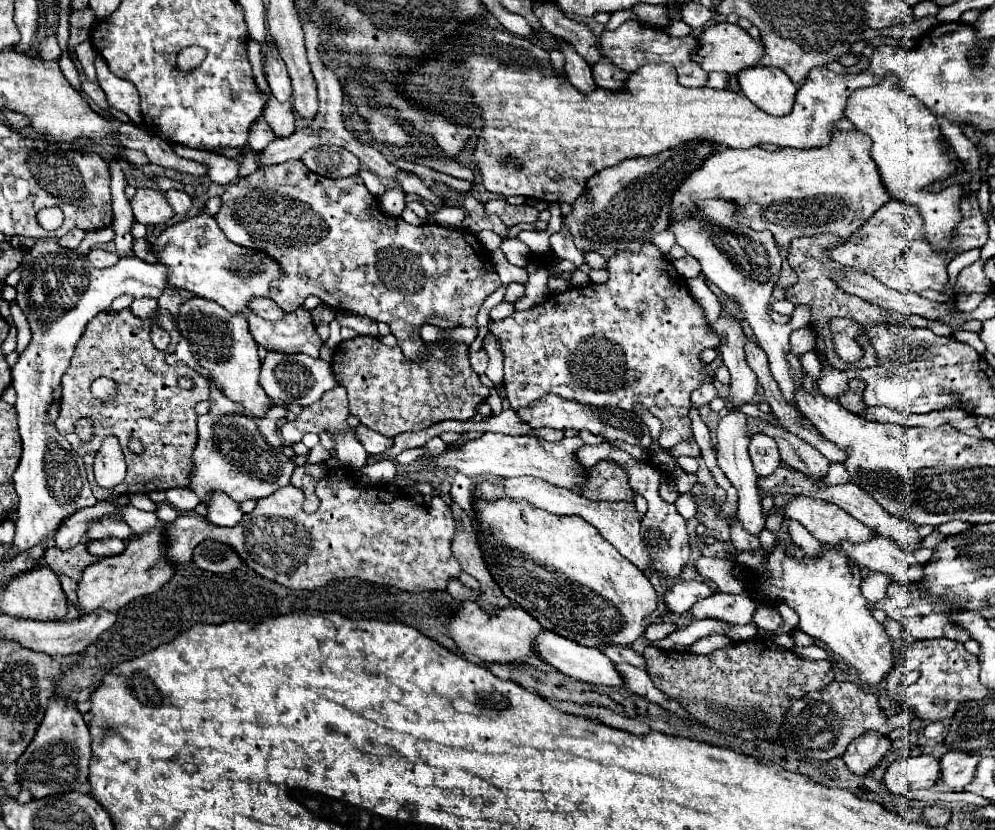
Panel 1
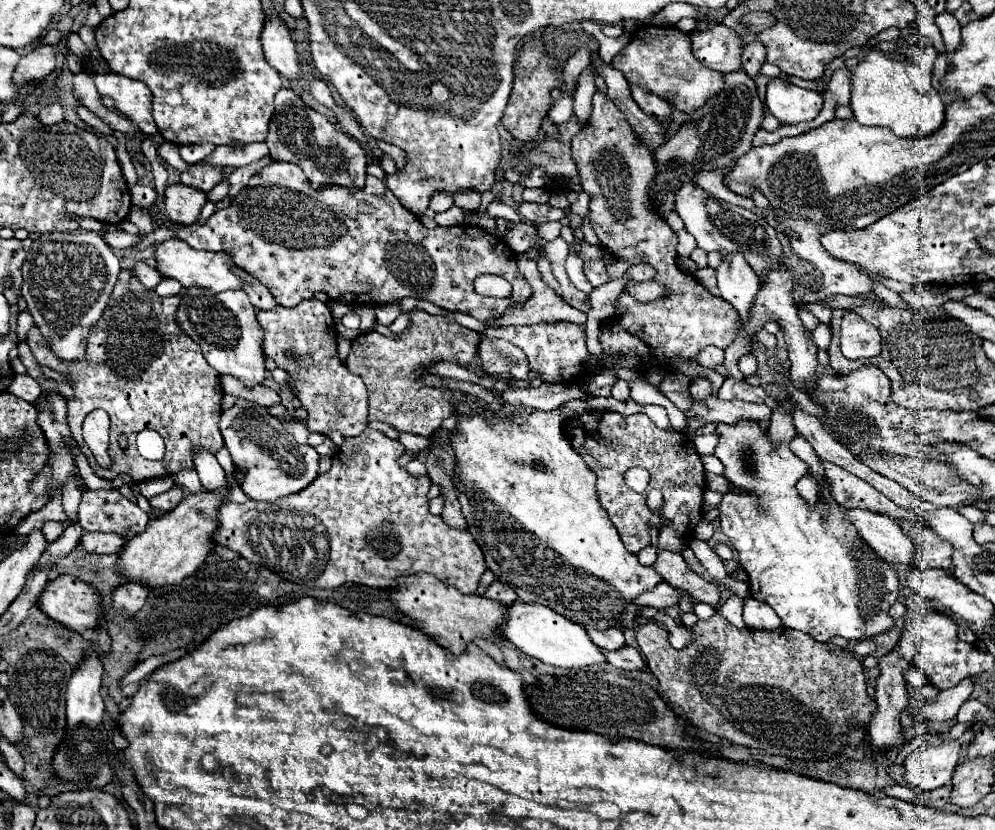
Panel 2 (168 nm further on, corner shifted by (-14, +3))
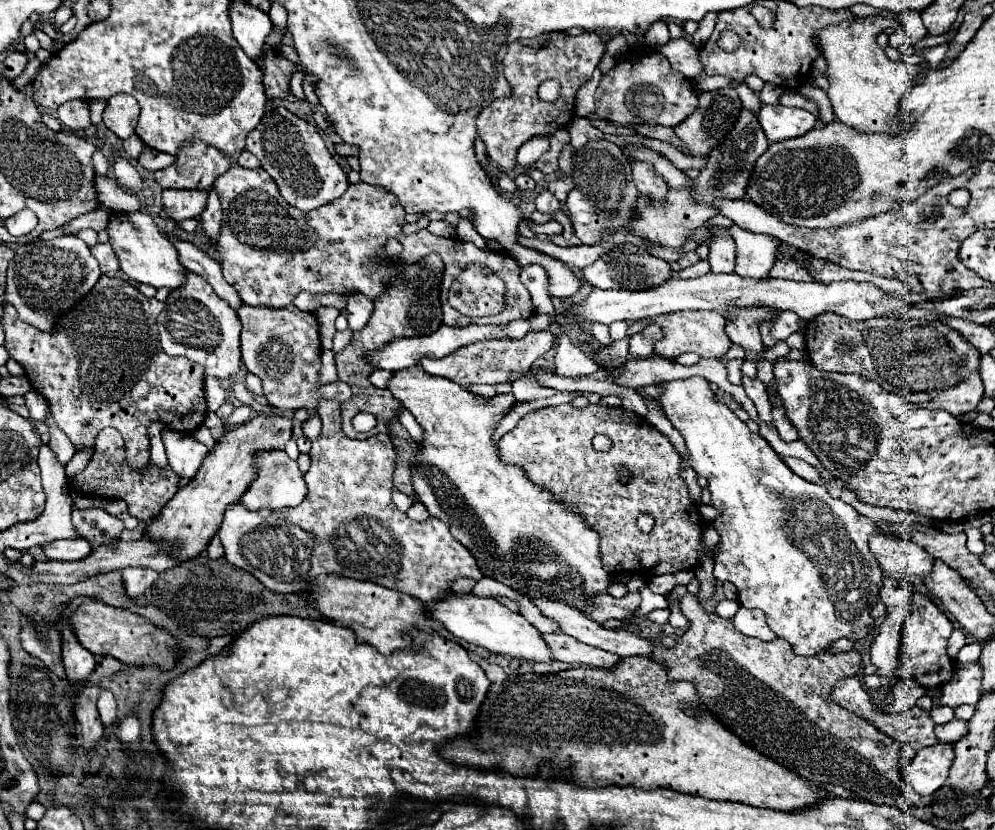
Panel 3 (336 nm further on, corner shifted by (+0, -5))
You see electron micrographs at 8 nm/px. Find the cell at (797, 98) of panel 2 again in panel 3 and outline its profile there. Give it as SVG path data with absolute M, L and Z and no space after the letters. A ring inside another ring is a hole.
M762 105L758 121L770 143L802 137L818 125L812 113L784 105Z

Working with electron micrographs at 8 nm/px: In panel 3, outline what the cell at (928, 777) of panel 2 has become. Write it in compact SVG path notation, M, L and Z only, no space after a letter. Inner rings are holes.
M936 743L920 749L904 767L904 775L918 795L932 795L946 783L952 759L954 747L950 743Z

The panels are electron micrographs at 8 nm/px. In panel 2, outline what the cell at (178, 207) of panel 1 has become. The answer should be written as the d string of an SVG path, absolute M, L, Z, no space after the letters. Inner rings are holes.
M196 163L196 165L190 167L190 171L182 173L180 177L182 177L184 185L208 193L216 183L222 181L222 175L224 175L224 171L220 171L220 169L212 169L210 165Z

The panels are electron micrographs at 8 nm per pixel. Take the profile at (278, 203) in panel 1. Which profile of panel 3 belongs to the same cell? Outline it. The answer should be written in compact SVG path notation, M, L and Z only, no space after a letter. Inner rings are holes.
M234 163L224 175L218 175L214 179L212 189L218 193L224 209L222 233L220 239L214 243L214 249L222 259L224 279L236 289L244 305L270 305L280 309L290 305L300 291L332 291L340 295L358 291L376 301L376 297L386 291L386 281L396 275L398 259L404 263L414 263L422 255L438 253L446 265L440 293L446 325L502 325L512 319L526 319L534 313L532 297L520 281L520 267L510 255L506 255L504 251L478 249L474 243L464 243L456 237L436 237L428 229L414 235L404 235L402 223L406 213L396 195L392 195L384 187L350 183L342 197L310 213L302 213L282 199L278 187L274 185L274 179L264 169L246 169ZM390 237L398 239L404 245L404 251L398 257L376 265L376 251L380 251ZM476 261L490 265L490 269L494 269L498 277L504 277L508 293L506 309L502 313L488 317L462 317L448 305L448 289L454 277L468 263Z

